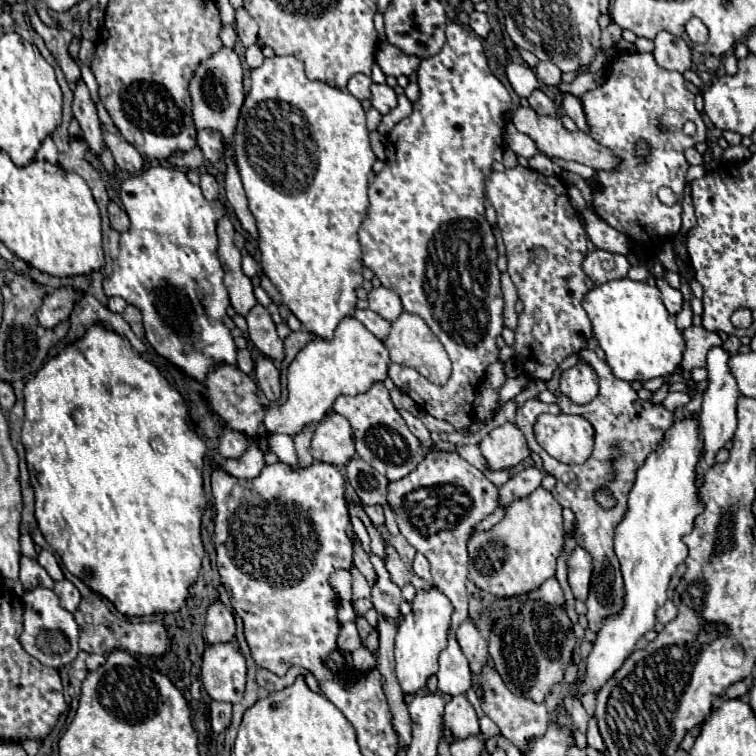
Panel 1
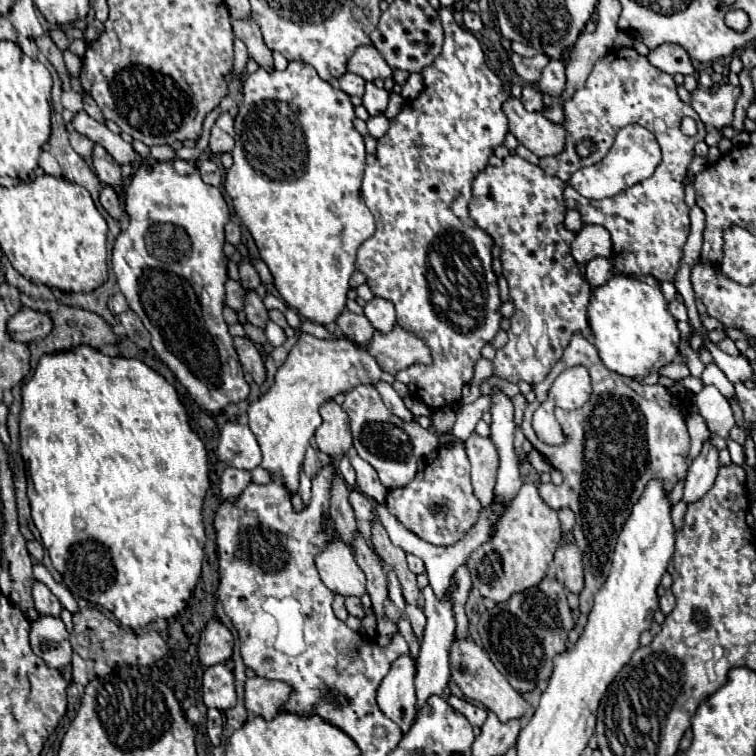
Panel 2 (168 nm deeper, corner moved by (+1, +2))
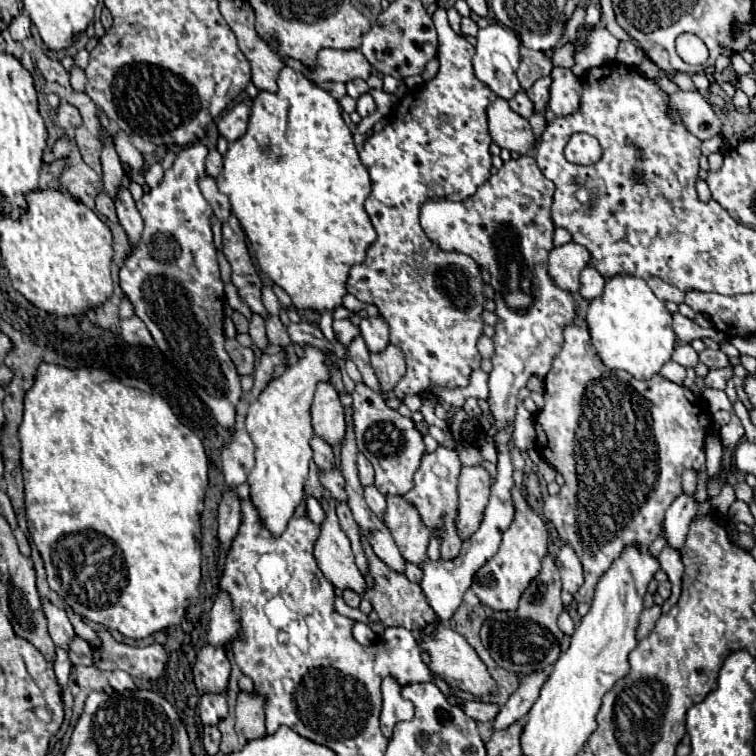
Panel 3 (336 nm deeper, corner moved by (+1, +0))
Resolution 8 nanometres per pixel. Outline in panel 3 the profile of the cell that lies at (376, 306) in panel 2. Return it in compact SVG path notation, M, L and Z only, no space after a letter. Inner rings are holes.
M383 317L363 319L359 325L359 331L361 331L361 337L365 339L369 353L381 353L389 345L389 327Z

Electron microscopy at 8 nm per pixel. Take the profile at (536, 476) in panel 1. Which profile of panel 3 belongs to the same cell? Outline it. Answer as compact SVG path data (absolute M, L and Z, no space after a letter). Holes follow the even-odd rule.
M375 485L363 487L363 497L365 497L367 505L371 507L371 511L373 511L377 517L383 517L383 513L385 513L385 497L375 489Z

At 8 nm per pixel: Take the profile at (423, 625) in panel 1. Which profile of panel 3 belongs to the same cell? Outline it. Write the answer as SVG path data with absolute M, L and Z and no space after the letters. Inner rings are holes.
M387 677L381 685L383 709L381 709L381 731L387 739L393 737L393 729L399 721L409 721L413 717L413 705L401 697L401 685Z

